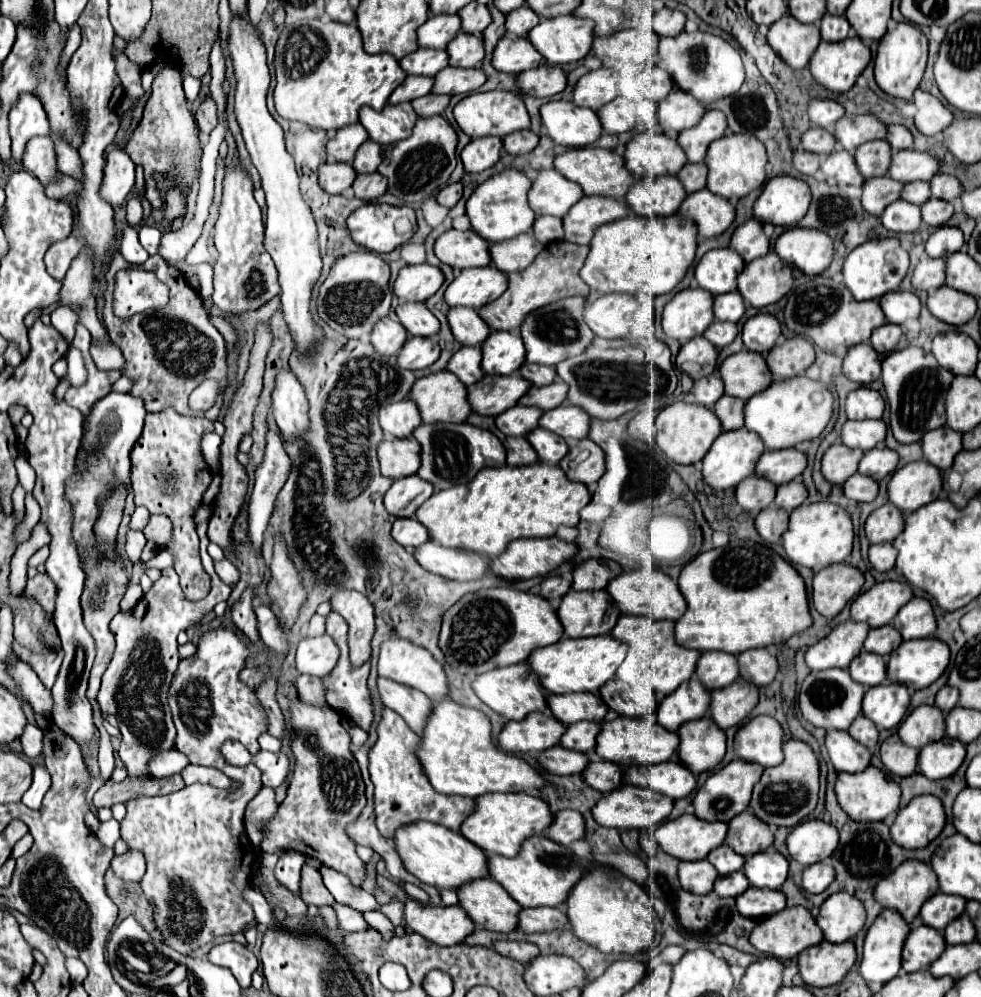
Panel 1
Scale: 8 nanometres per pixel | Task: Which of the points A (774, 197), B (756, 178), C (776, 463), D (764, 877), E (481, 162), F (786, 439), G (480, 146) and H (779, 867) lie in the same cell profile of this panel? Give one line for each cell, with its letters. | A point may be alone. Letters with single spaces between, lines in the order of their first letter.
A
B
C
D H
E G
F

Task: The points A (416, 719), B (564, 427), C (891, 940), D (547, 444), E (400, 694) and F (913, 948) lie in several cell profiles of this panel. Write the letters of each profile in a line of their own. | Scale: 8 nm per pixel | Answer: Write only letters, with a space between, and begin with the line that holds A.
A E
B
C
D
F

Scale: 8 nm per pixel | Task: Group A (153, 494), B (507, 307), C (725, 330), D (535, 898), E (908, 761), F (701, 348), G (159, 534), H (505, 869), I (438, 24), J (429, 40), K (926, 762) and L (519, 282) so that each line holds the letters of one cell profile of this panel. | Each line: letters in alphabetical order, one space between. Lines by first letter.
A
B L
C
D H
E
F
G
I J
K

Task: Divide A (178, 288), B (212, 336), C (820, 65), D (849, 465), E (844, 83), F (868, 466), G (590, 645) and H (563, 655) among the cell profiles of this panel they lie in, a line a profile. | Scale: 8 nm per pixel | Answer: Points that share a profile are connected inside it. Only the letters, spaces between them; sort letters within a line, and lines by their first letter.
A B
C E
D
F
G H

